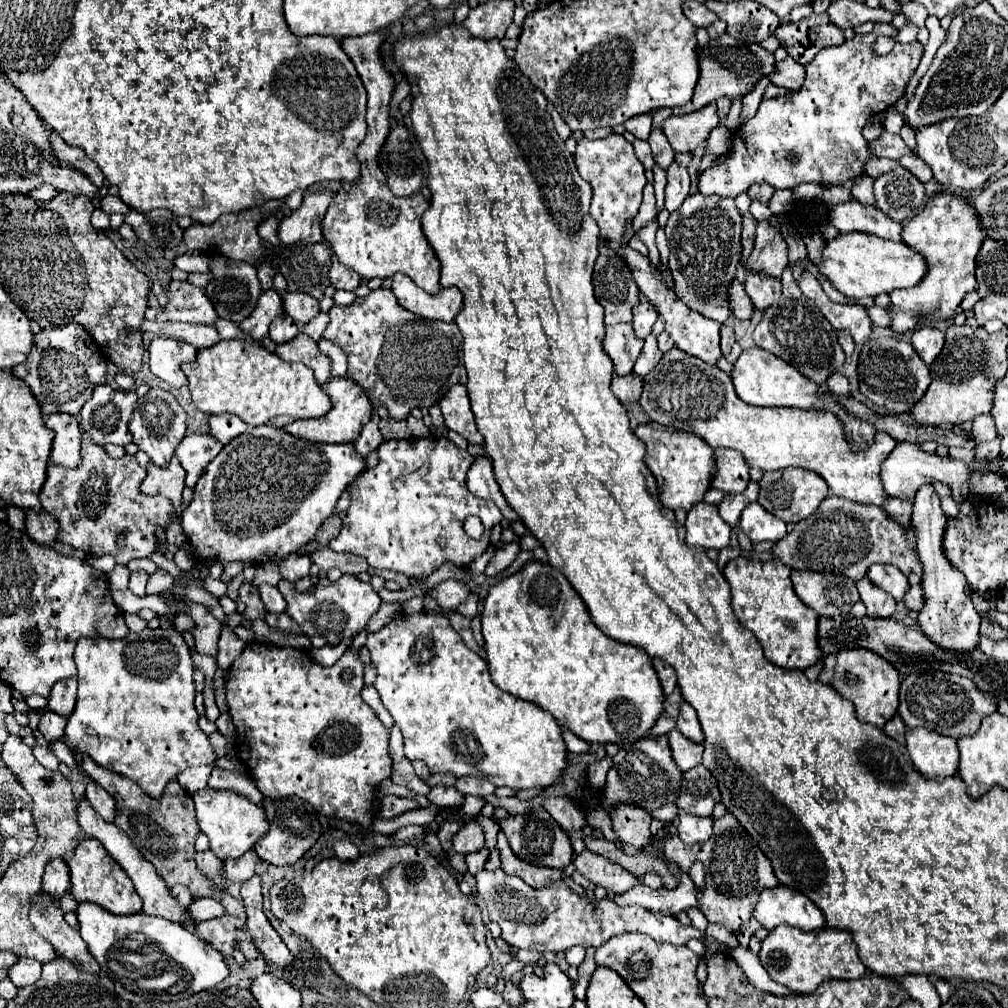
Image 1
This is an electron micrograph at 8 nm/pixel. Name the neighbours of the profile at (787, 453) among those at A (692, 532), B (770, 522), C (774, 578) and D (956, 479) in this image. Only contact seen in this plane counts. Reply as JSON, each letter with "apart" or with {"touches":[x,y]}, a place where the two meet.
{"A":"apart","B":"apart","C":"apart","D":{"touches":[880,469]}}

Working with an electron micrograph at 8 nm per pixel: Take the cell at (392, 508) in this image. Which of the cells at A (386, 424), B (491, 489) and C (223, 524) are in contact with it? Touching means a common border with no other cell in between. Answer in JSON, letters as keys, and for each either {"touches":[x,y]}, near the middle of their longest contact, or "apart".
{"A":{"touches":[397,439]},"B":{"touches":[476,495]},"C":{"touches":[355,478]}}

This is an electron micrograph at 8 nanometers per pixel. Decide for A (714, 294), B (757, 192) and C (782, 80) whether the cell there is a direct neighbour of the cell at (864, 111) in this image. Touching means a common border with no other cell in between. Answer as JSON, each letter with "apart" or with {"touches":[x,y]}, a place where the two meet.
{"A":{"touches":[716,195]},"B":{"touches":[759,182]},"C":{"touches":[803,81]}}

